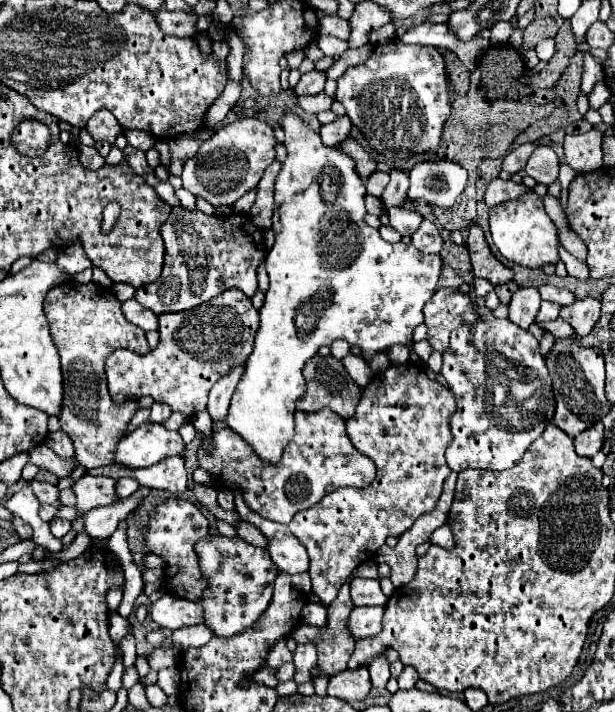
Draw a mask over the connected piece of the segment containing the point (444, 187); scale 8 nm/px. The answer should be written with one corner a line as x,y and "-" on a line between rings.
448,160
418,162
410,168
408,198
422,200
430,206
450,208
466,188
466,170

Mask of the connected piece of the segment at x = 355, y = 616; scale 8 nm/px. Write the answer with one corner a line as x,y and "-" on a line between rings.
384,606
354,608
348,622
348,628
354,634
354,638
366,638
378,634
382,630
382,614
384,614

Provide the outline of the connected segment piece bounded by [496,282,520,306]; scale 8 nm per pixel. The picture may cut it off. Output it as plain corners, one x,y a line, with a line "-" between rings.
508,282
508,284
500,284
500,286
496,286
496,294
498,294
500,302
508,306
508,302
510,302
512,294
514,294
514,292
518,290
518,288
520,288
520,286
518,286
516,282

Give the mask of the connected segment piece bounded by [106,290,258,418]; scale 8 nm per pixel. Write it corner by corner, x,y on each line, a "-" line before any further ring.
226,290
218,298
186,312
160,314
160,342
156,348
144,356
130,350
114,350
106,358
110,396
118,406
126,400
150,396
154,402
168,404
174,412
182,412
192,418
206,408
210,388
224,378
232,366
240,366
248,360
256,330
258,310
254,310
252,302
240,290

